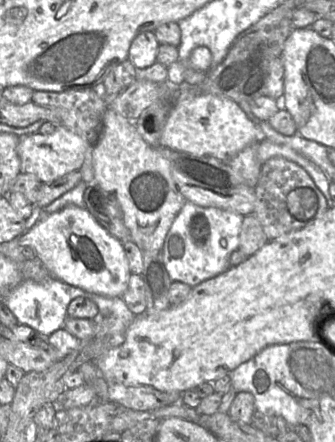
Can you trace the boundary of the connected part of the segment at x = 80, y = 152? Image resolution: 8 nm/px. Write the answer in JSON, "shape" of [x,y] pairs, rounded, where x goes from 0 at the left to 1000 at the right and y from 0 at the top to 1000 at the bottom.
{"shape":[[[170,283],[152,303],[101,303],[57,308],[54,351],[63,364],[63,389],[104,396],[125,414],[161,407],[236,385],[266,339],[266,328],[227,301],[191,283]]]}

